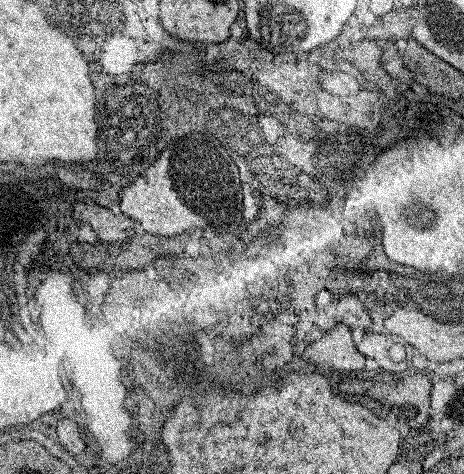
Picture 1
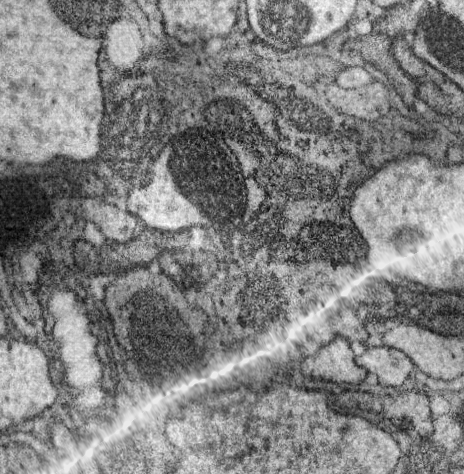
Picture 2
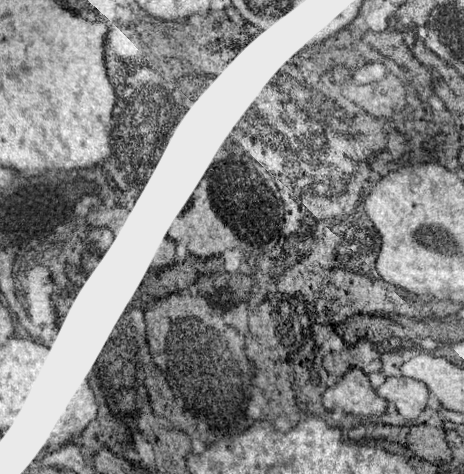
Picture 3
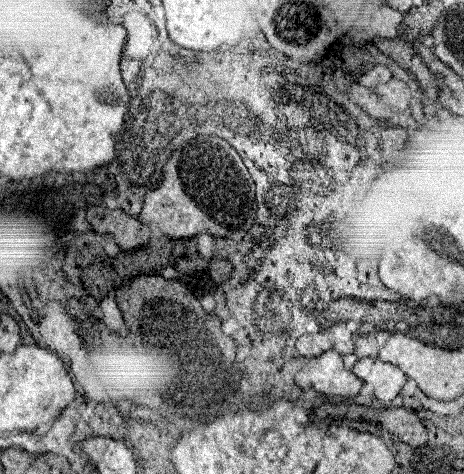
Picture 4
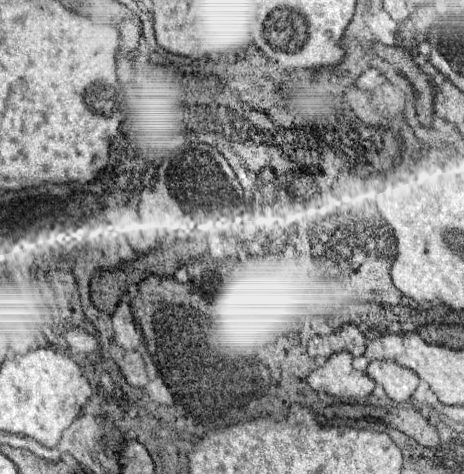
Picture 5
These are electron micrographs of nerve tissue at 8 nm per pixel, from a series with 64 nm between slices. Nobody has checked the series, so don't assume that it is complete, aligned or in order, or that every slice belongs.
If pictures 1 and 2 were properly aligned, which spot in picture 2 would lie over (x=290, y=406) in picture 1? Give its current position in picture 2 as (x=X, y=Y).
(x=288, y=416)

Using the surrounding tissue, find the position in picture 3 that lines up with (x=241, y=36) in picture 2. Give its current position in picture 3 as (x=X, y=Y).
(x=222, y=8)

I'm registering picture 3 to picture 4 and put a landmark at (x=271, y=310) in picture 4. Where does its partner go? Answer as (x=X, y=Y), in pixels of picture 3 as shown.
(x=294, y=329)

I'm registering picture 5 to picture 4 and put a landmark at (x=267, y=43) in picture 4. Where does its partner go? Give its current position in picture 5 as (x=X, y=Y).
(x=257, y=45)

